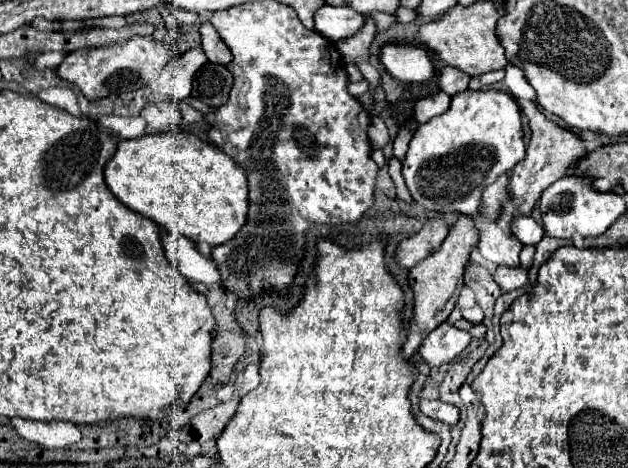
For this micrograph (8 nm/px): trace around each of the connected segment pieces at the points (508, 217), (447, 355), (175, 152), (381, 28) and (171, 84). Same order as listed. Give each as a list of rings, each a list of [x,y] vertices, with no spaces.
[[[517,100],[517,104],[521,106],[523,114],[527,116],[529,128],[533,134],[531,134],[531,142],[527,146],[527,156],[513,168],[513,176],[511,176],[509,188],[507,188],[509,200],[505,204],[501,204],[501,214],[497,218],[497,224],[507,232],[511,232],[511,224],[513,224],[515,216],[531,216],[537,200],[541,198],[541,192],[547,186],[551,186],[555,180],[563,178],[565,170],[569,170],[569,162],[575,162],[575,158],[581,158],[581,154],[585,152],[581,138],[569,130],[563,130],[555,122],[547,120],[533,100]]]
[[[443,322],[433,330],[433,334],[427,334],[423,344],[419,346],[419,356],[427,362],[429,368],[443,366],[457,358],[471,342],[471,334],[465,330],[457,330],[453,324]]]
[[[157,132],[157,134],[145,134],[145,136],[139,136],[139,138],[131,138],[131,140],[119,140],[119,144],[117,144],[117,152],[115,152],[115,156],[107,162],[107,166],[105,166],[105,182],[107,182],[107,186],[111,188],[111,192],[125,204],[125,206],[129,206],[131,210],[135,210],[135,212],[139,212],[139,214],[143,214],[143,216],[147,216],[147,218],[151,218],[153,222],[157,222],[163,230],[167,230],[167,232],[179,232],[179,234],[183,234],[183,236],[187,236],[189,240],[193,240],[195,244],[199,244],[199,242],[207,242],[209,246],[219,246],[219,244],[223,244],[223,242],[227,242],[227,240],[231,240],[235,234],[237,234],[237,230],[245,224],[245,218],[247,218],[247,178],[245,178],[245,172],[241,172],[241,166],[237,166],[237,162],[233,160],[233,158],[229,158],[221,148],[217,148],[217,146],[213,146],[213,144],[209,144],[209,142],[203,142],[203,140],[199,140],[195,134],[191,134],[191,132]]]
[[[371,12],[369,18],[375,22],[377,34],[383,34],[389,26],[393,26],[393,24],[397,22],[397,16],[395,16],[395,14],[387,14],[387,12],[375,12],[375,14]]]
[[[191,48],[169,60],[159,78],[159,92],[171,100],[185,100],[191,94],[195,72],[207,62],[203,48]]]

